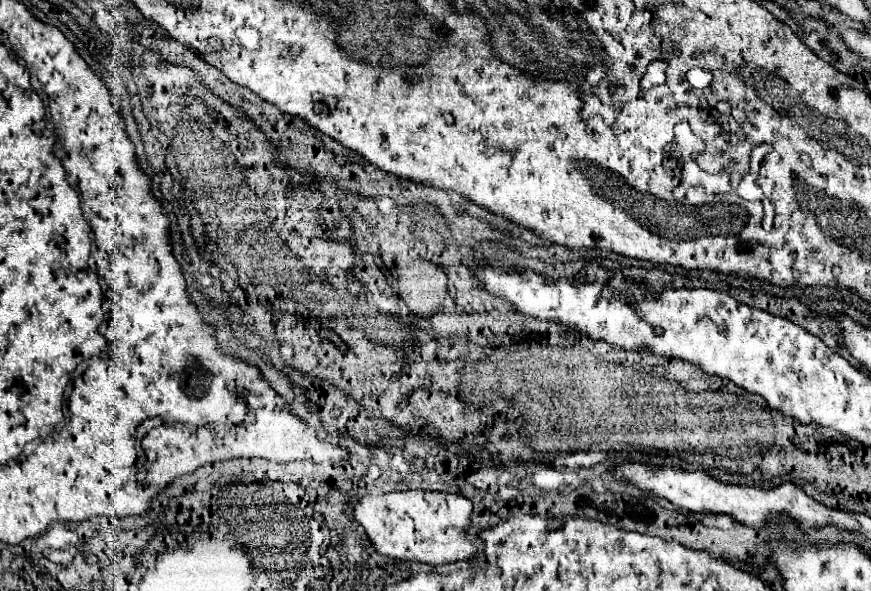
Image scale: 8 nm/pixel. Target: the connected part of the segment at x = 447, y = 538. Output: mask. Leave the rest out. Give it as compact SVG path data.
M422 490L366 494L358 500L358 506L354 506L352 514L364 528L376 552L382 556L442 566L464 560L464 552L474 552L474 544L470 540L460 540L460 534L470 522L472 502L458 494Z

